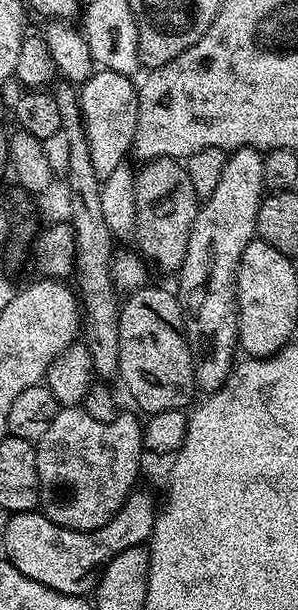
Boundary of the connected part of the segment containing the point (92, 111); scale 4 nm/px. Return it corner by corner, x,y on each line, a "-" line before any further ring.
100,68
79,87
80,111
90,144
90,160
98,176
110,174
114,168
124,164
127,154
132,150
132,142
136,139
140,95
137,87
132,87
132,81
127,74

